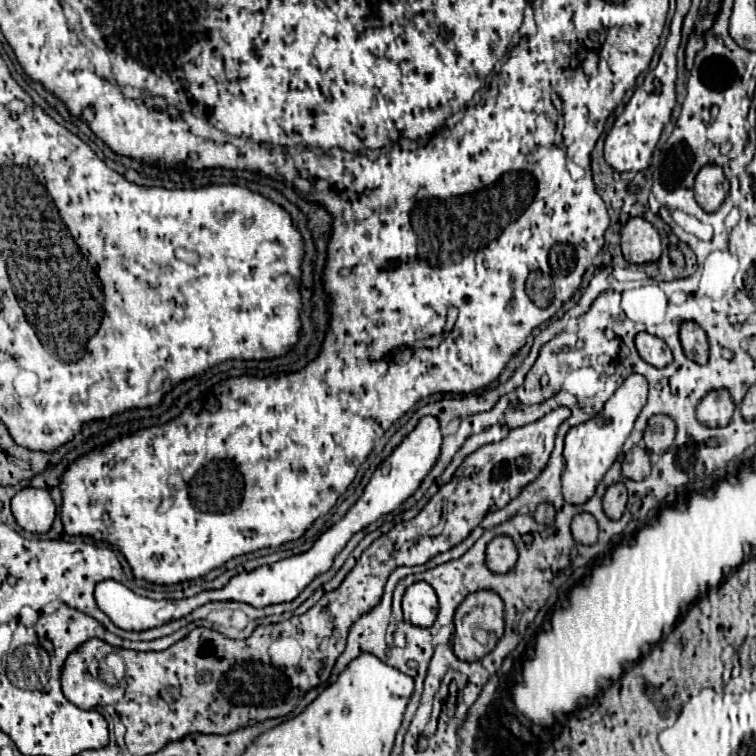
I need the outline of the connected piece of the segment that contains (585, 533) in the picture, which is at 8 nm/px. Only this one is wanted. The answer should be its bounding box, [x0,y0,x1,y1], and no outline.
[572,512,598,546]

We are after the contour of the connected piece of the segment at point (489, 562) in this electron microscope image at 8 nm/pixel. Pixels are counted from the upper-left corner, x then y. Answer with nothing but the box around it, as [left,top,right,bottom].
[486,536,518,574]

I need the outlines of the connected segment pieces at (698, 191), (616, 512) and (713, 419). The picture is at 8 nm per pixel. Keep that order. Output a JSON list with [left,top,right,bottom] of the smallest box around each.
[[694,164,730,212],[602,484,626,520],[696,390,734,428]]

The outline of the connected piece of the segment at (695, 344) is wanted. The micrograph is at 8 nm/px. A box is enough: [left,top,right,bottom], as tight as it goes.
[680,322,708,364]

